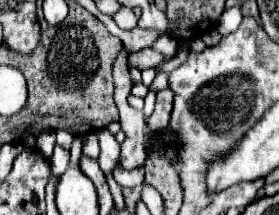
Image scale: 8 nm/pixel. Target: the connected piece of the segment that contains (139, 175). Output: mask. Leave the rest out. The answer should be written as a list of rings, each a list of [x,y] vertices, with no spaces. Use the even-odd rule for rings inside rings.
[[[117,167],[113,170],[112,174],[120,186],[138,186],[141,185],[144,180],[145,171],[144,167],[133,171],[127,171],[122,167]]]

